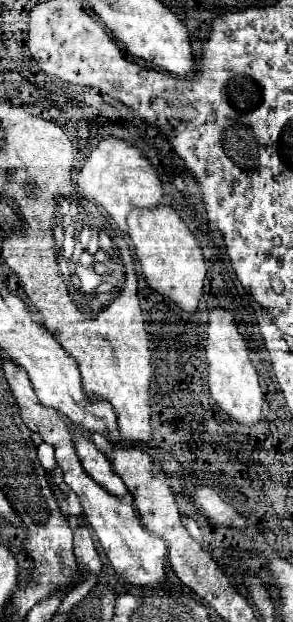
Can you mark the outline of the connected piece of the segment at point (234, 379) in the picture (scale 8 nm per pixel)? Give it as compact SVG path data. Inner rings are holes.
M209 309L207 319L207 361L209 361L209 391L211 397L219 403L219 407L231 415L241 425L255 425L261 421L261 405L263 405L263 393L257 381L257 371L249 361L247 343L237 331L237 323L233 315L225 309Z

